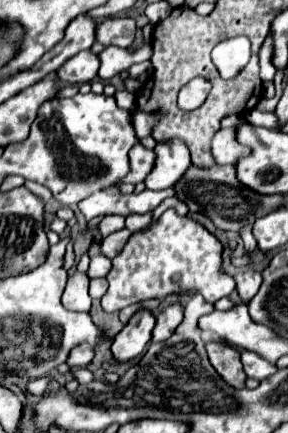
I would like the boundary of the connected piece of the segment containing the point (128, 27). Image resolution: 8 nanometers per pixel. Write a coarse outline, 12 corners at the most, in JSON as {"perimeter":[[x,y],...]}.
{"perimeter":[[110,17],[96,41],[128,49],[136,37],[132,17]]}

